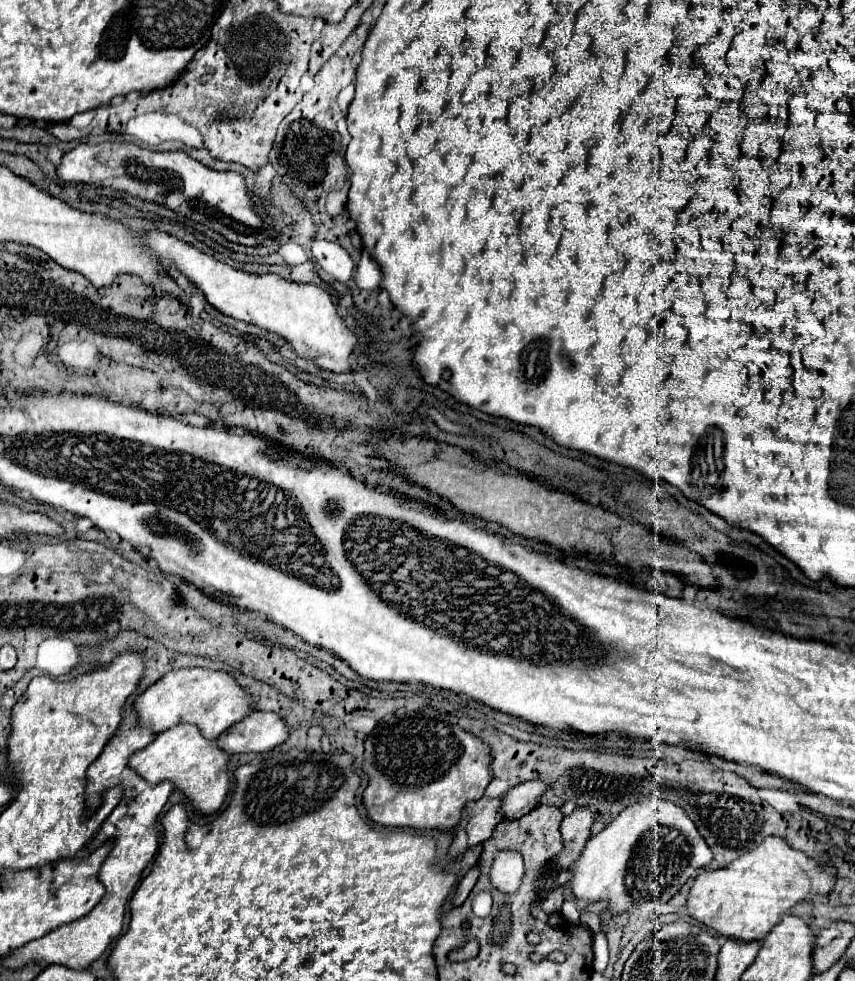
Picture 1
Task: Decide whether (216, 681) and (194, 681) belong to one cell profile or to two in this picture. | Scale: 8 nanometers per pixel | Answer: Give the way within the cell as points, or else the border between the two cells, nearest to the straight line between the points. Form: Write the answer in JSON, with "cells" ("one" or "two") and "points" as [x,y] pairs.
{"cells":"one","points":[[204,682]]}

